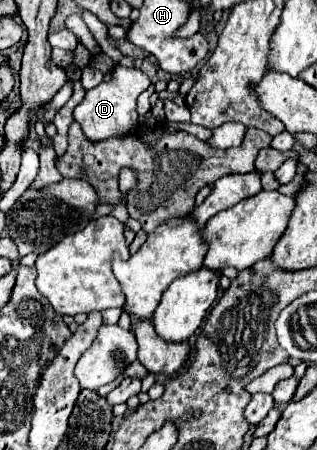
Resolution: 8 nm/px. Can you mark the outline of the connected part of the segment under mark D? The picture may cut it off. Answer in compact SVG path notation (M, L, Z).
M116 66L110 82L102 82L96 88L86 92L84 100L74 108L74 120L82 126L84 136L92 142L134 134L138 128L136 98L148 86L150 86L150 78L142 70L128 68L128 66Z

